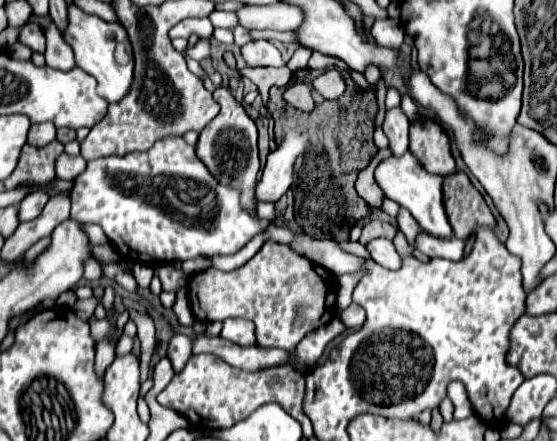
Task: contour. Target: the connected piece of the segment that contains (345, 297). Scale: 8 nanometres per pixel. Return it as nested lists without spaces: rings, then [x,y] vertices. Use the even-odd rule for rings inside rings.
[[[361,274],[339,276],[339,302],[337,302],[339,310],[343,310],[351,302],[351,292],[353,292],[355,284],[359,282],[359,278],[361,278]]]

